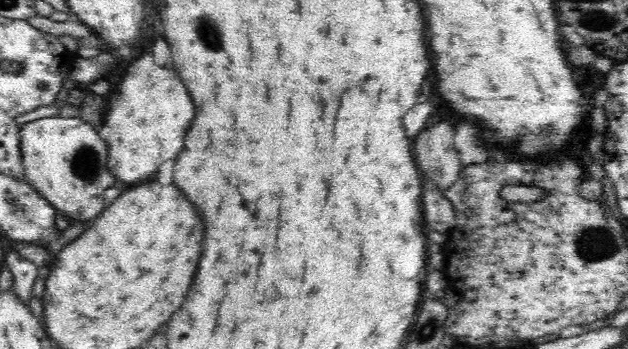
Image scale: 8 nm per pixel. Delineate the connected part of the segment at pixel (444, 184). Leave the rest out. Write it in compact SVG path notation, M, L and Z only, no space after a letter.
M443 119L431 129L425 129L417 135L415 141L415 159L425 177L444 192L451 187L461 173L459 151L453 142L455 129L451 121Z

